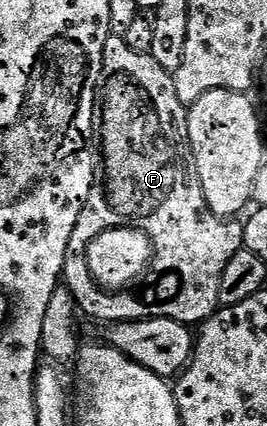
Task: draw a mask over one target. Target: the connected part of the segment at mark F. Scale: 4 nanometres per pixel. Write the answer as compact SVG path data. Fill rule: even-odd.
M110 34L107 45L103 49L103 69L101 70L101 79L97 83L97 107L99 114L95 119L95 142L99 148L99 174L93 181L93 188L87 197L87 205L83 209L83 213L79 213L75 233L71 233L71 241L67 245L64 286L69 288L70 293L76 299L76 306L82 314L84 312L93 319L105 321L107 325L141 319L174 319L186 325L200 325L214 311L218 310L219 277L223 277L223 269L227 269L227 261L231 261L231 257L235 257L235 253L243 250L243 229L240 222L233 219L220 219L207 205L207 197L203 197L203 185L199 181L199 169L195 165L195 157L189 140L189 113L186 103L179 101L179 93L175 93L173 75L167 69L163 69L163 65L159 65L159 61L155 61L152 55L135 53L135 49L131 49L131 45L127 45L127 41L122 36ZM117 227L133 227L135 230L141 230L153 243L152 264L147 271L147 278L149 277L153 282L153 288L143 292L142 295L135 296L131 294L131 291L106 290L97 283L88 269L88 247L105 230L114 230Z

